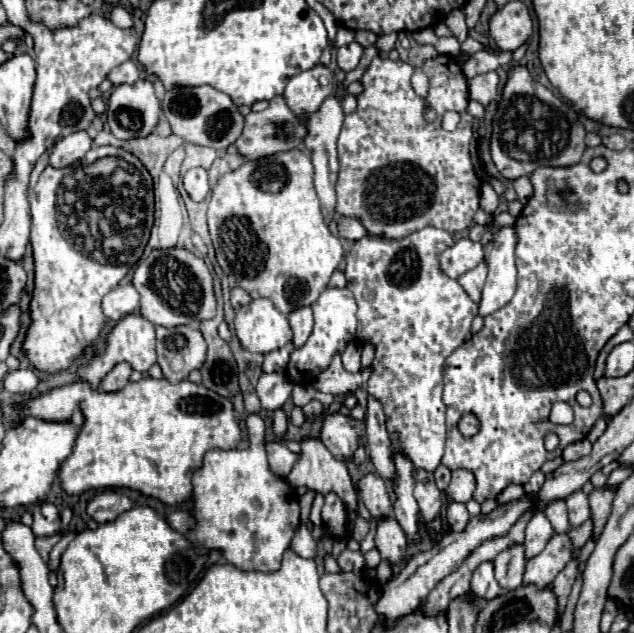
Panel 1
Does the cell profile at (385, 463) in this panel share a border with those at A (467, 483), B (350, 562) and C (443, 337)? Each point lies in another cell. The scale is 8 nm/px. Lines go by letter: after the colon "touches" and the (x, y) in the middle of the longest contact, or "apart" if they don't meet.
A: apart
B: apart
C: touches (383, 411)

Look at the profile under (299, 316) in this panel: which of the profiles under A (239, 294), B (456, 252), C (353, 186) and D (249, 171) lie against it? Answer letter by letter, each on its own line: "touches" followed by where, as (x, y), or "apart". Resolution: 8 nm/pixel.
A: apart
B: apart
C: apart
D: touches (298, 308)

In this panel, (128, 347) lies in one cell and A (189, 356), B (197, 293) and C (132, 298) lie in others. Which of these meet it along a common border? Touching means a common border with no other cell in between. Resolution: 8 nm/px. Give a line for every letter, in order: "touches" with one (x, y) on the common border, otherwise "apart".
A: touches (155, 344)
B: touches (146, 318)
C: touches (125, 316)

